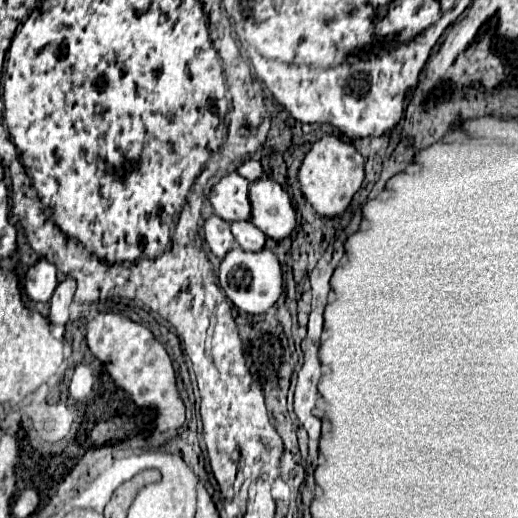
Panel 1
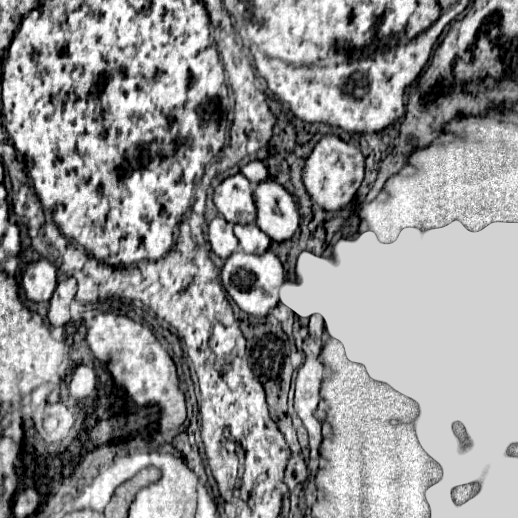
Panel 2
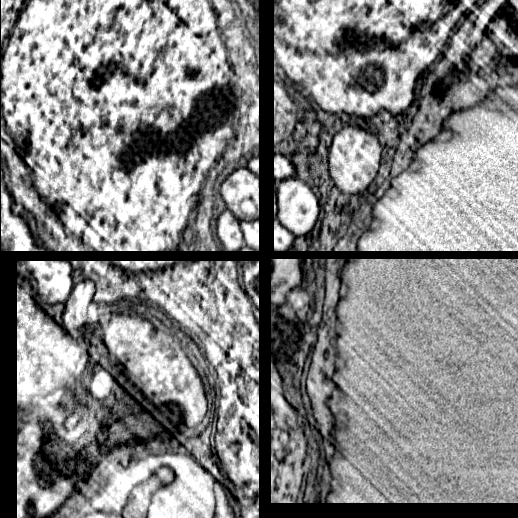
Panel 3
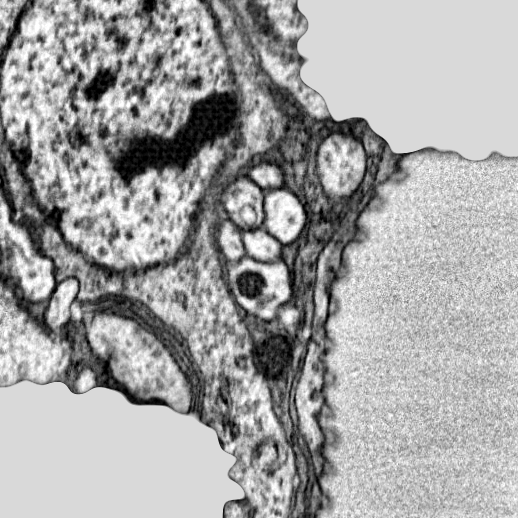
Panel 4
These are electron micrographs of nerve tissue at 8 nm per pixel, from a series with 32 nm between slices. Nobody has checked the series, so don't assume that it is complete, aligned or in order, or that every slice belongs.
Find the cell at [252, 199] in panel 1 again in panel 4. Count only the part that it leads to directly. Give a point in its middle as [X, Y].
[285, 216]

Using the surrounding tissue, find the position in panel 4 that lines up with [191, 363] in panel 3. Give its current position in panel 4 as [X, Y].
[174, 361]

